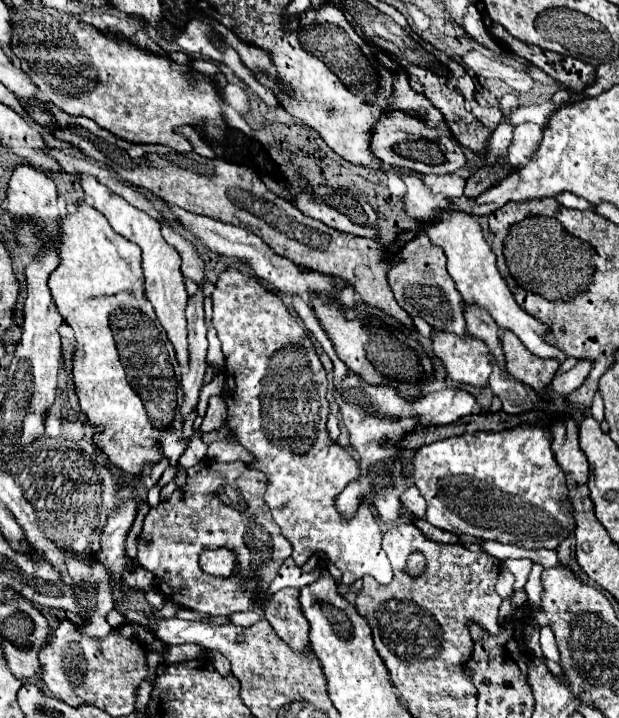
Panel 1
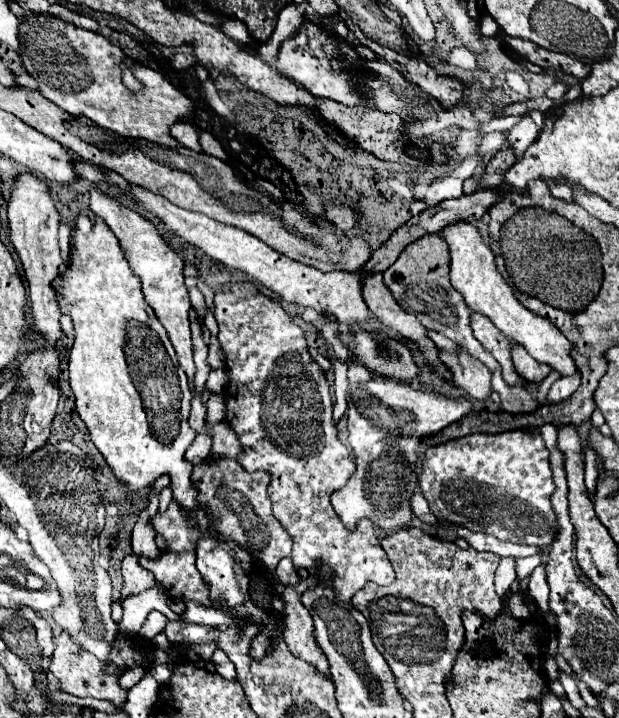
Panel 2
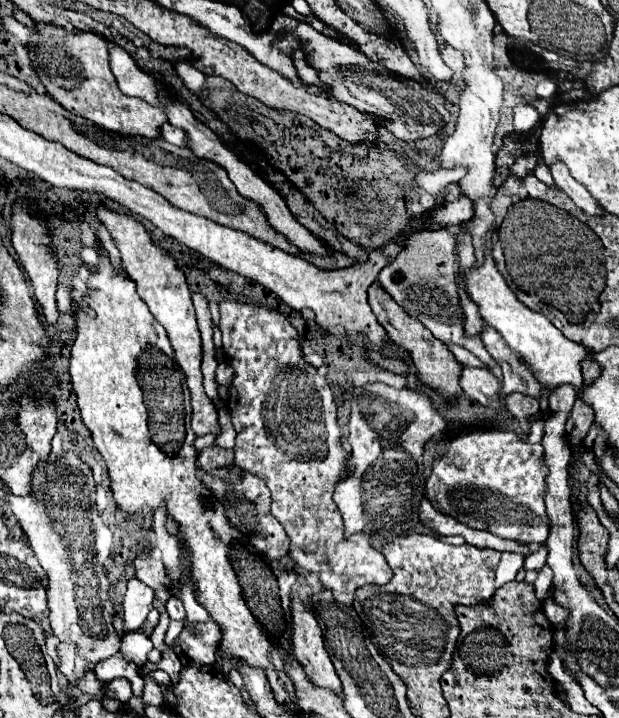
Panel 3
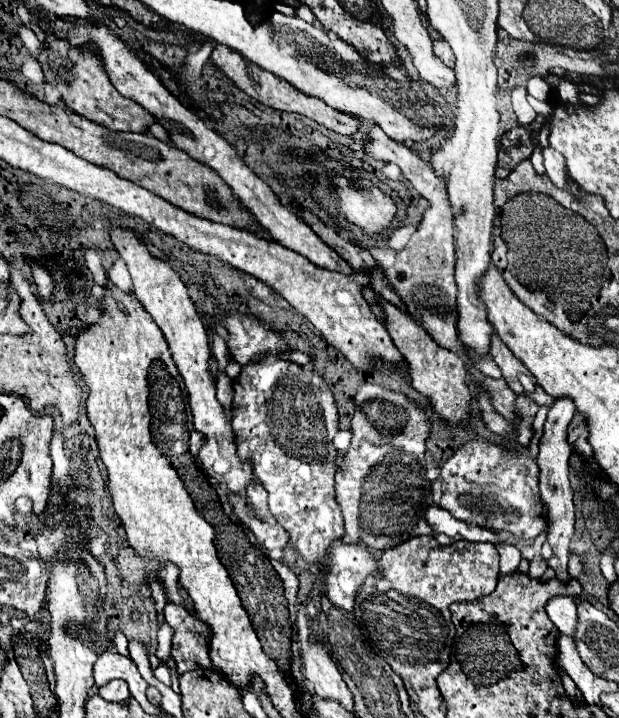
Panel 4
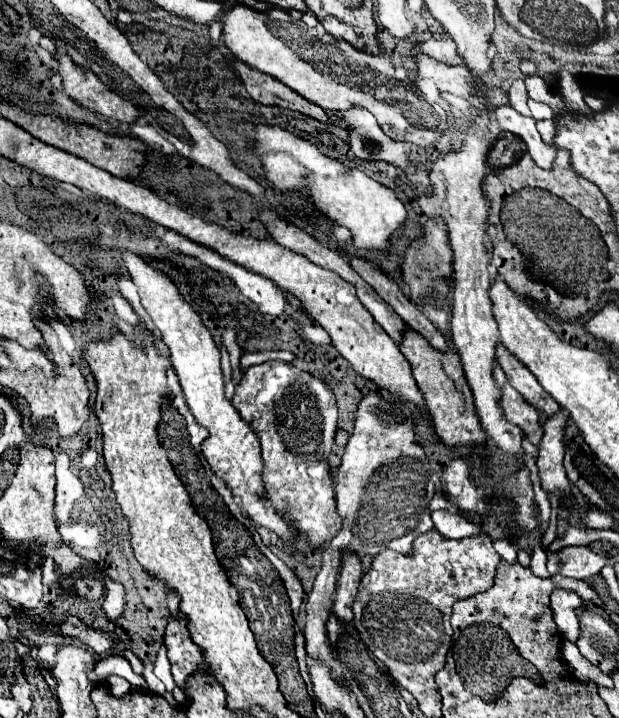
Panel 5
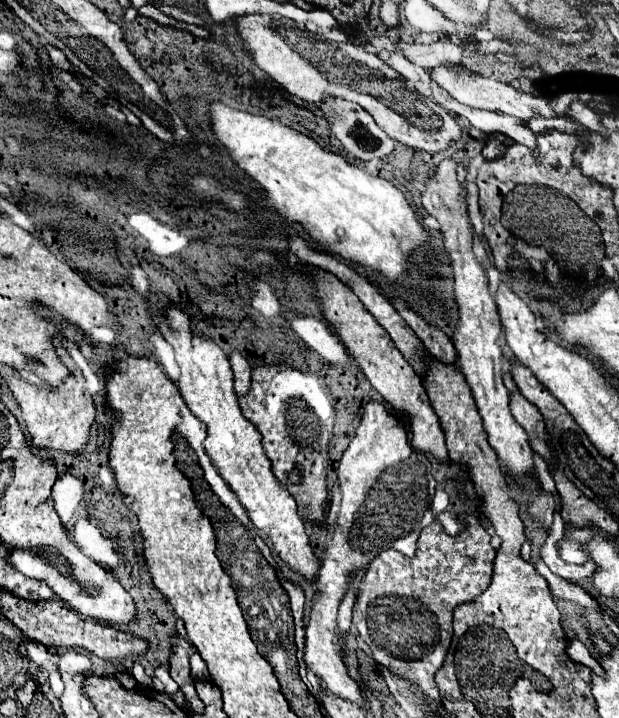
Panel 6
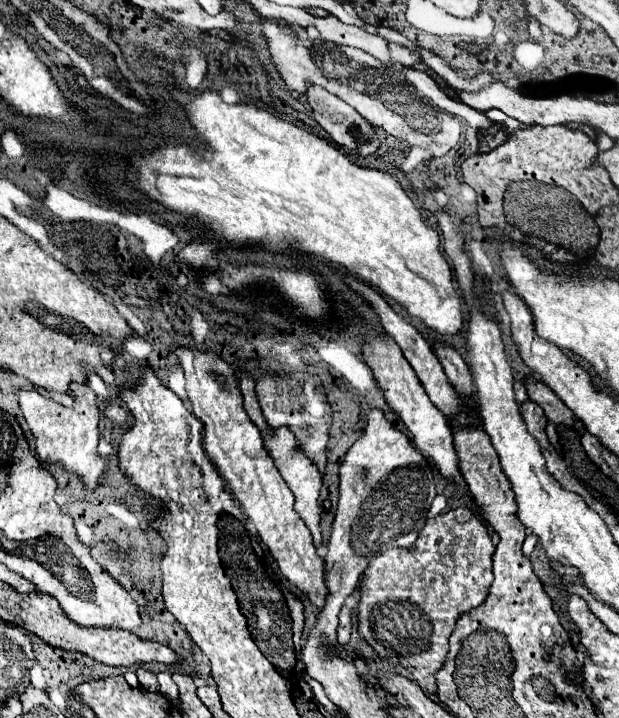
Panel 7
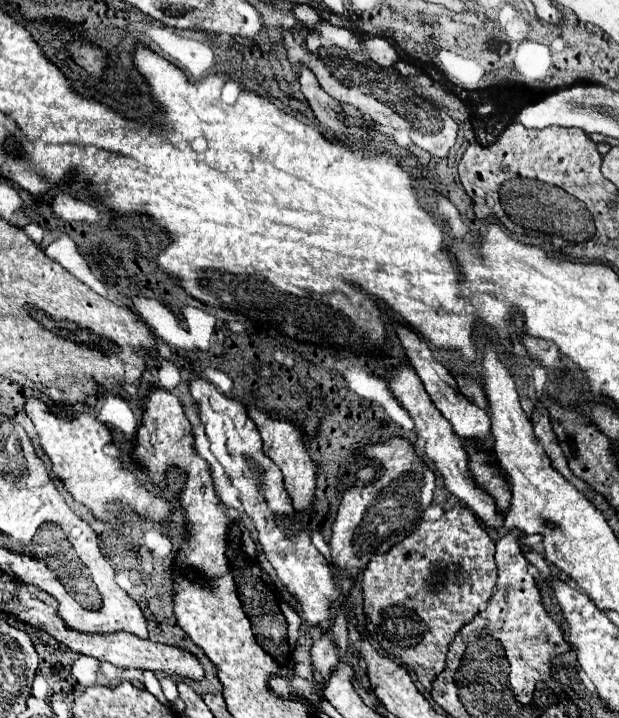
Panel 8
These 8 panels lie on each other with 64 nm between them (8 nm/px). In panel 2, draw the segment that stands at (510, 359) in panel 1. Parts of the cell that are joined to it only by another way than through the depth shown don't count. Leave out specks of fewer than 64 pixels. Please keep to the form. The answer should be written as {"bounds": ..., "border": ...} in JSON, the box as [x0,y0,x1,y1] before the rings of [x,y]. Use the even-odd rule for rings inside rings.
{"bounds":[512,344,550,384],"border":[[[512,344],[512,364],[516,368],[516,374],[532,384],[540,384],[550,374],[550,368],[532,360],[532,356],[528,356],[528,352],[520,348],[520,344]]]}

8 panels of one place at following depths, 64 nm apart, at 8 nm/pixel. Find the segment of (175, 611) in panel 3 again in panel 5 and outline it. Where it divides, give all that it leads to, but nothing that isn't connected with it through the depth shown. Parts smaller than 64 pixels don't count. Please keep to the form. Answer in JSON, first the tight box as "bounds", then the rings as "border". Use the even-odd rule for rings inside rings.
{"bounds":[164,614,204,688],"border":[[[170,614],[166,634],[164,634],[164,644],[168,648],[168,660],[172,664],[172,676],[174,682],[184,688],[188,674],[196,672],[204,664],[204,656],[200,652],[200,646],[192,642],[190,632],[188,632],[188,620],[184,616],[174,616]]]}

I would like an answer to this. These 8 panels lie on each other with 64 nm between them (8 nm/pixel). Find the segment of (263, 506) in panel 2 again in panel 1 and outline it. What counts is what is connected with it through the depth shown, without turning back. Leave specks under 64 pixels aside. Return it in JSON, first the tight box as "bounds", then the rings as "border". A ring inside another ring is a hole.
{"bounds":[138,458,292,616],"border":[[[204,458],[204,460],[198,462],[196,466],[188,468],[188,470],[186,470],[186,476],[188,476],[188,480],[184,482],[184,488],[176,488],[174,494],[172,494],[166,502],[160,500],[160,504],[154,506],[154,508],[150,508],[148,516],[144,518],[144,528],[142,528],[140,538],[146,540],[148,544],[138,544],[138,560],[140,560],[142,568],[146,568],[146,570],[150,570],[150,572],[154,574],[156,586],[164,592],[164,596],[182,602],[182,604],[184,604],[186,608],[190,608],[190,610],[196,610],[196,612],[202,612],[202,614],[210,614],[210,616],[228,616],[228,614],[234,614],[234,612],[246,612],[246,610],[252,606],[252,596],[256,594],[258,586],[272,582],[272,580],[276,578],[276,574],[278,574],[282,562],[292,554],[290,542],[282,536],[280,528],[272,522],[272,514],[268,512],[268,506],[266,506],[266,502],[264,502],[266,476],[264,476],[264,472],[260,472],[260,470],[256,470],[256,468],[248,468],[248,464],[244,464],[244,462],[222,464],[222,462],[214,462],[214,460],[208,460],[208,458]],[[202,548],[228,548],[230,552],[234,552],[234,556],[236,556],[236,576],[228,576],[228,580],[216,580],[216,576],[208,576],[208,574],[200,568],[200,564],[198,564],[198,558],[200,558],[200,550],[202,550]]]}

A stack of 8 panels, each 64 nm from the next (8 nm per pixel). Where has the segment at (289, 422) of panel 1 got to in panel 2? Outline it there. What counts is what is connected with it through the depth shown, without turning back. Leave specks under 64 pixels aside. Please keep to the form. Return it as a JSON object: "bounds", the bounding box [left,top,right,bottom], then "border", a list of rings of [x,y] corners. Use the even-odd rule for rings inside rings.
{"bounds":[214,282,394,602],"border":[[[250,282],[224,284],[214,296],[214,316],[220,330],[218,340],[226,356],[226,372],[230,376],[230,382],[224,390],[228,404],[226,422],[234,428],[240,444],[244,446],[238,462],[248,472],[264,470],[270,474],[268,496],[272,502],[272,514],[286,528],[294,542],[292,560],[296,568],[306,568],[310,574],[314,574],[320,564],[330,564],[336,570],[336,576],[326,582],[332,584],[336,598],[342,602],[350,602],[354,592],[360,590],[368,580],[380,586],[392,584],[394,570],[380,546],[380,538],[376,536],[372,520],[358,520],[356,528],[348,530],[330,504],[332,492],[340,490],[348,482],[348,478],[356,472],[356,464],[348,448],[338,440],[338,430],[332,424],[330,384],[324,370],[308,352],[304,330],[286,314],[280,302],[268,298],[258,290],[258,286]]]}

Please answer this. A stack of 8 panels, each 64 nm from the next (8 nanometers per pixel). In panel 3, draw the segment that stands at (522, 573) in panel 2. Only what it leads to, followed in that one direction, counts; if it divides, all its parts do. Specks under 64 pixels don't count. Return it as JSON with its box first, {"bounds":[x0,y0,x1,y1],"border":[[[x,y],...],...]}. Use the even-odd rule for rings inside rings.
{"bounds":[522,544,547,572],"border":[[[543,544],[534,554],[530,554],[530,556],[524,558],[524,566],[522,566],[522,568],[524,568],[526,572],[528,572],[528,570],[540,570],[540,568],[546,564],[547,555],[547,547]]]}

